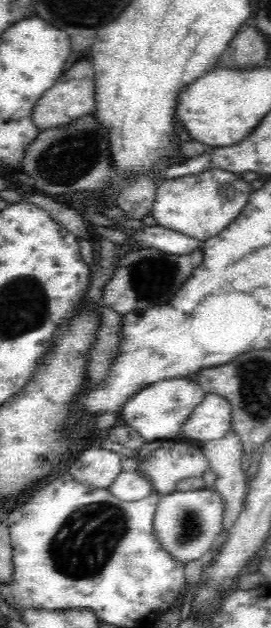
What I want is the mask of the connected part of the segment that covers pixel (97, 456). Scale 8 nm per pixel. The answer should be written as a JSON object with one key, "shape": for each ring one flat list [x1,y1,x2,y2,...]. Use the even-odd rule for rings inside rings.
{"shape":[[111,446,89,448,70,467,69,474,90,487,108,489,122,472,121,456]]}

